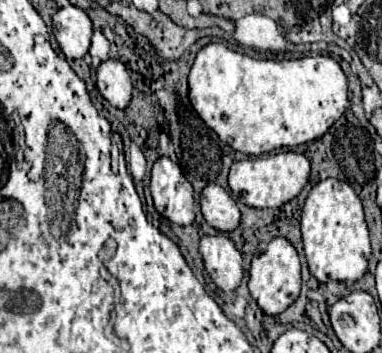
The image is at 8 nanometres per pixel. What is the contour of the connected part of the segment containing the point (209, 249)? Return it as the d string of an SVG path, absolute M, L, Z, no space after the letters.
M225 233L201 237L199 253L203 257L209 277L219 289L227 293L239 287L243 279L243 257Z

